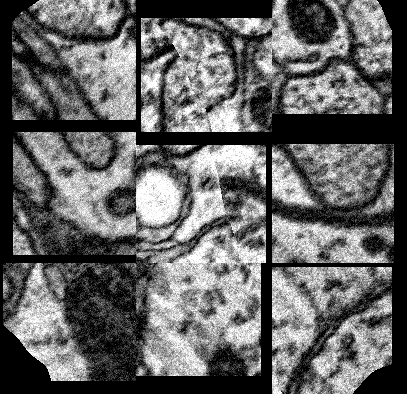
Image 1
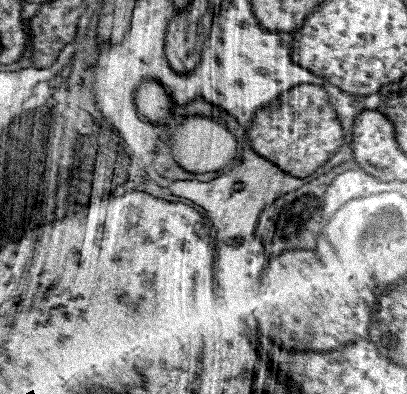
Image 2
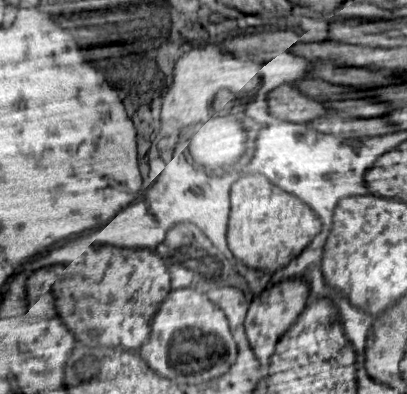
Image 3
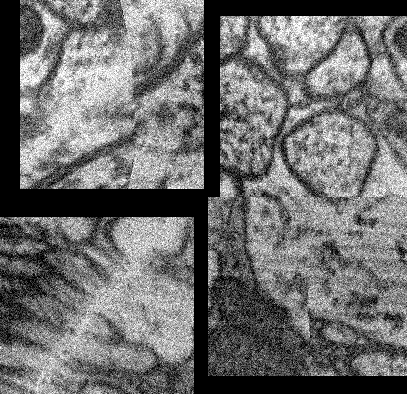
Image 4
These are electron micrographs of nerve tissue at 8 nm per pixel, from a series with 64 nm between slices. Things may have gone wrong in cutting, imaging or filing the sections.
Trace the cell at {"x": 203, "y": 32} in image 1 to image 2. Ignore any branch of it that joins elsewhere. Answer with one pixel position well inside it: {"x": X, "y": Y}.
{"x": 299, "y": 131}

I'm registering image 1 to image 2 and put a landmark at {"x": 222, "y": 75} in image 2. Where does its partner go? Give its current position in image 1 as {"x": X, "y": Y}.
{"x": 131, "y": 113}

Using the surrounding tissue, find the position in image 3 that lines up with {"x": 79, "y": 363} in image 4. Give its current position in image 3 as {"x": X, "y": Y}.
{"x": 289, "y": 34}

